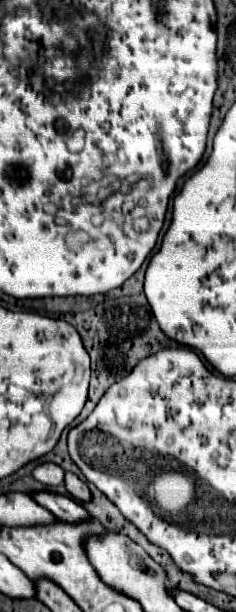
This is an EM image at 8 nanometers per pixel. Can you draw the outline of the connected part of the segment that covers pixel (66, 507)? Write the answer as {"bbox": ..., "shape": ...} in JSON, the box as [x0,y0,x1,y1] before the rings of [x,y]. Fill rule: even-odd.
{"bbox":[30,491,88,521],"shape":[[[34,491],[30,493],[32,499],[42,505],[44,509],[48,509],[54,517],[64,519],[64,521],[82,521],[88,517],[88,511],[74,499],[60,495],[60,493],[52,493],[52,491]]]}

